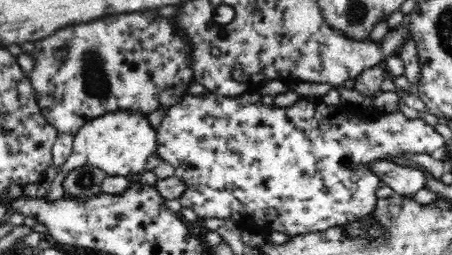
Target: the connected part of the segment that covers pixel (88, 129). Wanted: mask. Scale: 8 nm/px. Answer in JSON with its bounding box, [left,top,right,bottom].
[47,111,157,201]

